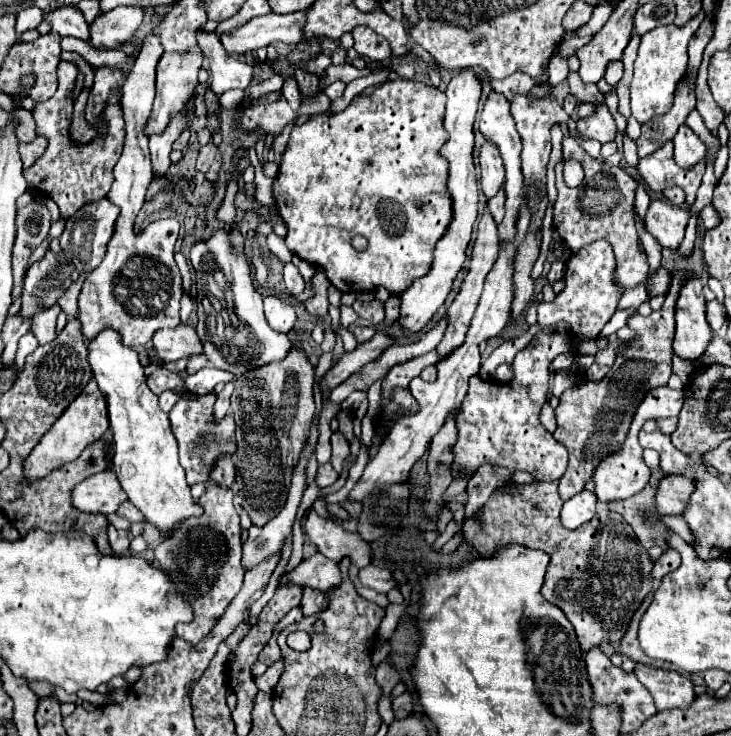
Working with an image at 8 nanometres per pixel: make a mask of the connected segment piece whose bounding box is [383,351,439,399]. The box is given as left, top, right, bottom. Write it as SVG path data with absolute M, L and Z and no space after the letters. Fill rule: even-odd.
M431 351L427 355L415 357L407 363L399 363L395 367L391 367L391 371L387 371L387 377L383 379L383 399L387 399L387 395L391 395L391 391L395 391L395 387L409 387L409 381L413 377L417 377L427 365L435 365L439 359L437 351Z

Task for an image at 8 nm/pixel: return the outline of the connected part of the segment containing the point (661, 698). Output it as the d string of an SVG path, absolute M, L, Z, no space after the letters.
M635 665L637 679L649 689L655 699L657 711L667 709L687 709L697 699L693 691L693 681L679 671L665 671L647 665Z

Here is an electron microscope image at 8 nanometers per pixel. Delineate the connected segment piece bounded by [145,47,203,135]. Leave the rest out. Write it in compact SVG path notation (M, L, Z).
M195 47L193 51L189 51L187 55L179 57L179 53L163 53L163 57L159 59L157 65L157 97L155 97L155 103L153 103L153 111L151 111L151 117L149 117L149 123L147 123L147 129L145 133L147 135L153 135L153 133L161 133L171 115L175 111L179 111L183 107L183 101L189 97L189 93L197 87L197 73L201 69L201 61L203 61L203 55L199 51L199 47Z

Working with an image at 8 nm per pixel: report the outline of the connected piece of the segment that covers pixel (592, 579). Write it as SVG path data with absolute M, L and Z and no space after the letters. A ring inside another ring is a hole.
M537 481L533 485L519 485L513 495L493 493L473 517L463 521L461 531L475 551L485 557L495 551L495 545L503 543L539 545L551 557L543 597L561 607L573 623L581 649L589 651L603 641L617 647L631 615L655 587L655 579L651 577L653 561L621 515L615 513L615 523L603 523L599 517L593 517L591 523L569 531L561 525L559 513L561 497L557 493L557 481ZM593 559L597 559L597 567Z

